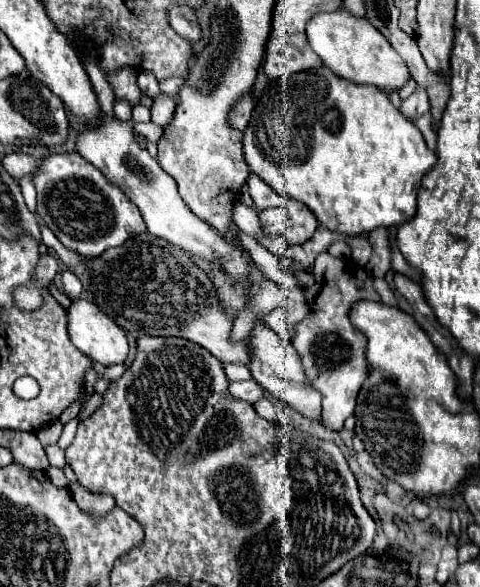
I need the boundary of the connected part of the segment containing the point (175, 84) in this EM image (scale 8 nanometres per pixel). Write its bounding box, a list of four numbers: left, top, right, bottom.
[160,77,184,101]

